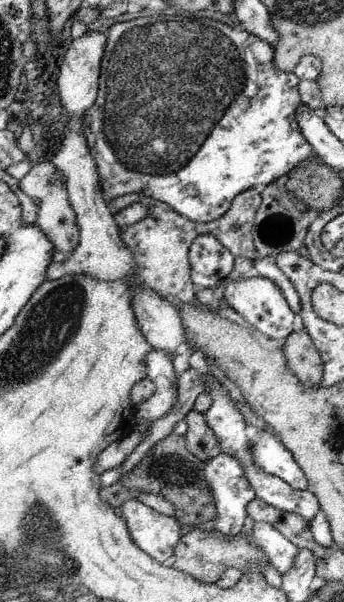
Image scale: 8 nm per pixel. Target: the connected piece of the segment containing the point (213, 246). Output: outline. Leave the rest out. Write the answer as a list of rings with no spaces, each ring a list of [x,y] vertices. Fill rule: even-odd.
[[[201,235],[190,249],[191,280],[197,289],[215,289],[232,275],[235,257],[214,237]]]

